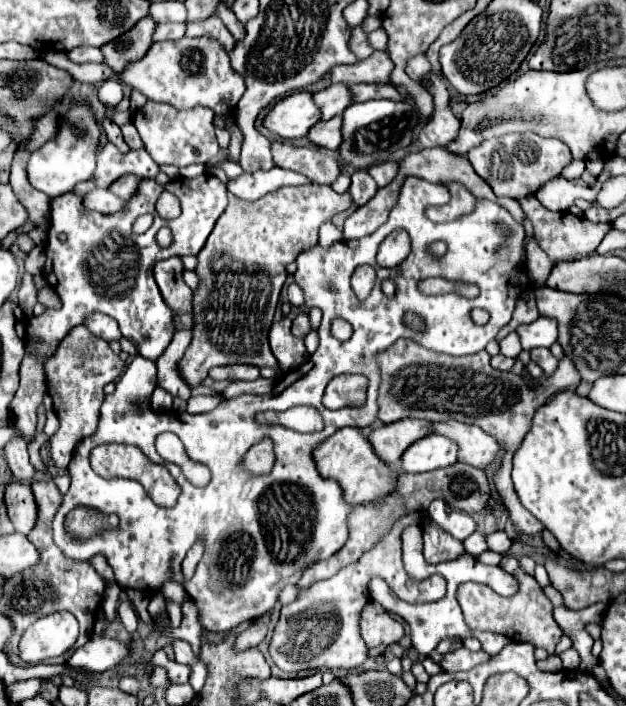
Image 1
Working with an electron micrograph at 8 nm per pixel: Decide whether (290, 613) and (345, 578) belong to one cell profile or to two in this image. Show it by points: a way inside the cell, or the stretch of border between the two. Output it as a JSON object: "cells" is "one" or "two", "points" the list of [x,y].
{"cells":"one","points":[[320,595]]}

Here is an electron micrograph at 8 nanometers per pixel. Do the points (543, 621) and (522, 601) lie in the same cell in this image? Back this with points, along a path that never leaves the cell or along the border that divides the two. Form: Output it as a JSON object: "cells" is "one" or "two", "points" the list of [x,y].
{"cells":"one","points":[[527,616]]}

